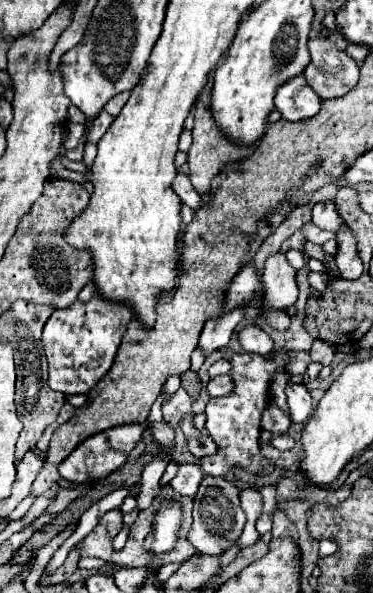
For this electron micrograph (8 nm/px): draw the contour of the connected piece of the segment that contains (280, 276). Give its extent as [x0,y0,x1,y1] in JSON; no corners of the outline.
[263,254,297,310]

